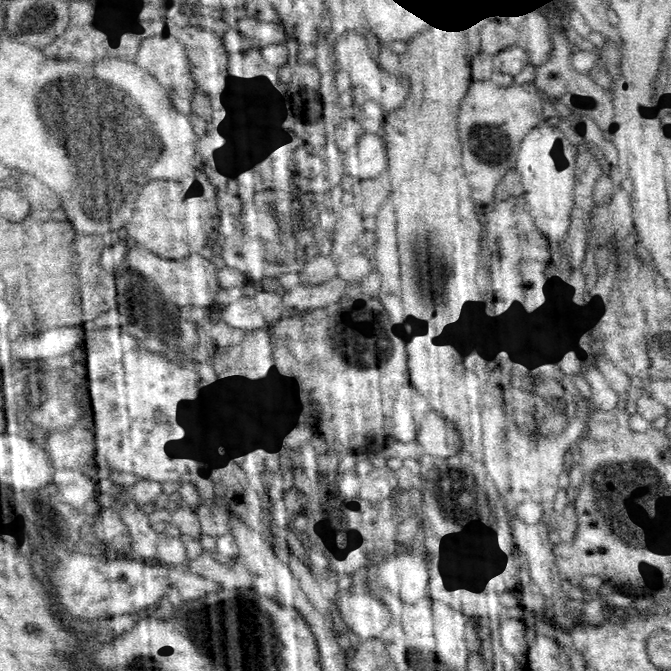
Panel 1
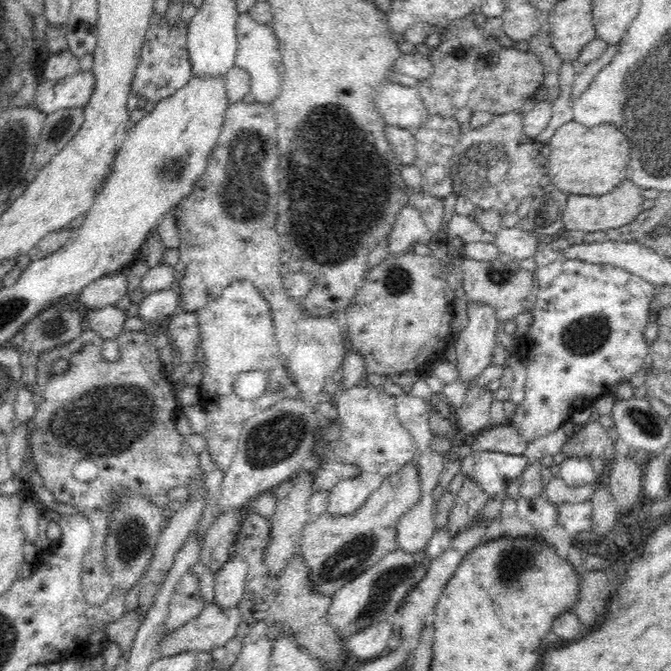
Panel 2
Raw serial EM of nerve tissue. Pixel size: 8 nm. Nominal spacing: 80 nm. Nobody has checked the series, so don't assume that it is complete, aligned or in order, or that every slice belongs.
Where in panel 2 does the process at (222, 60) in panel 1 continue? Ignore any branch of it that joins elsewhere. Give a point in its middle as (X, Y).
(570, 26)

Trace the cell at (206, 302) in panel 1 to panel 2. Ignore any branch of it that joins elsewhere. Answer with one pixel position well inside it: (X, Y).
(616, 208)

